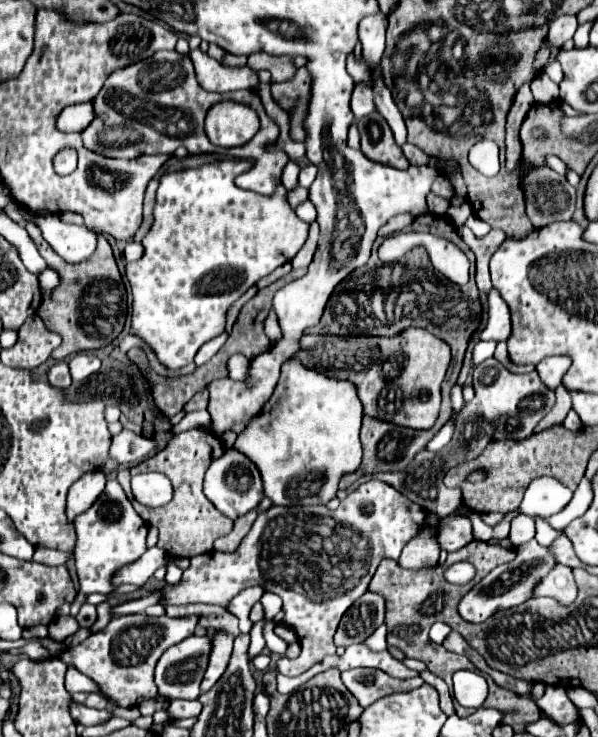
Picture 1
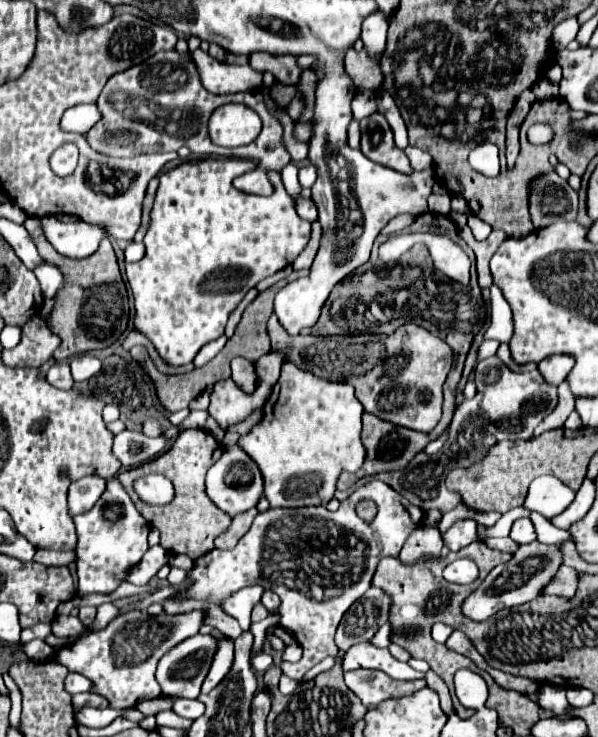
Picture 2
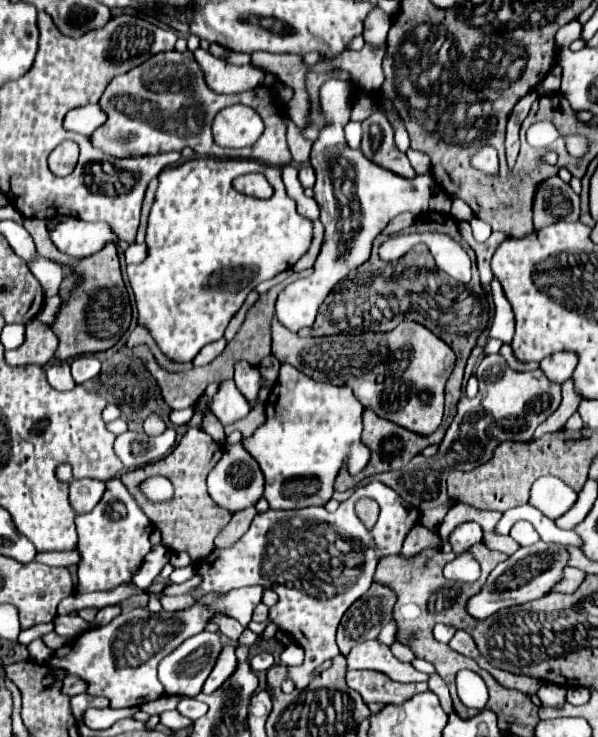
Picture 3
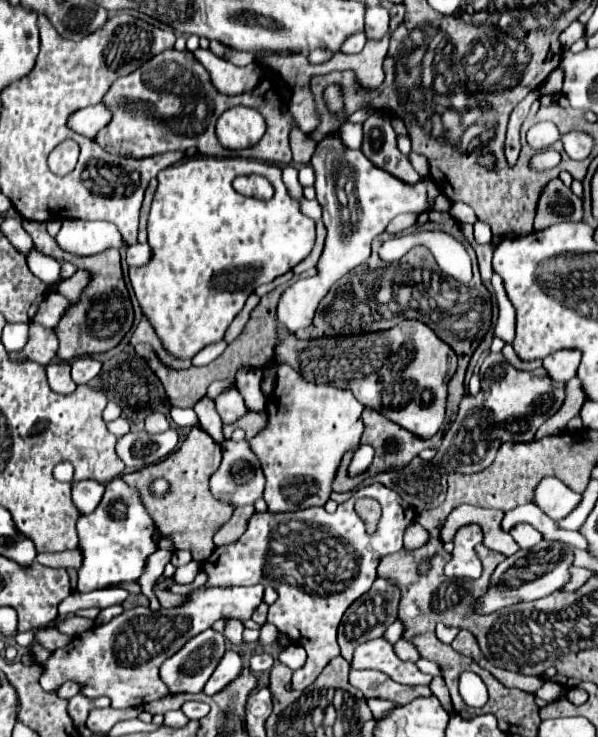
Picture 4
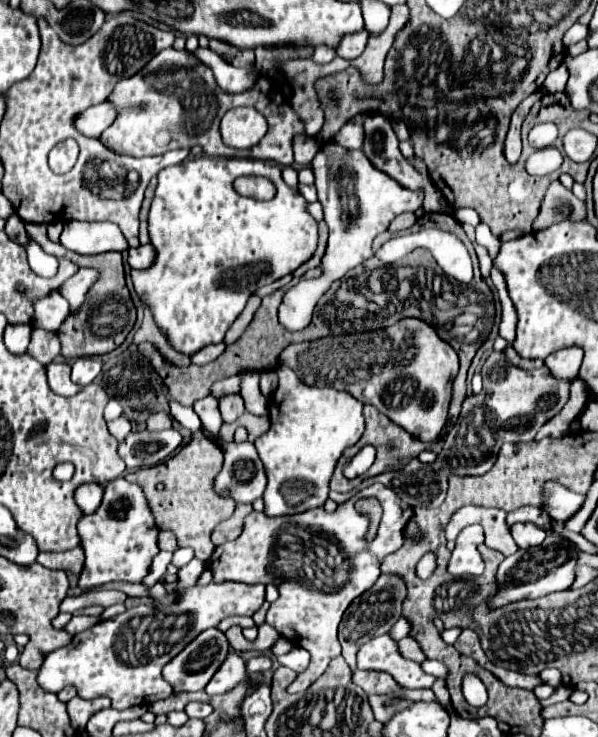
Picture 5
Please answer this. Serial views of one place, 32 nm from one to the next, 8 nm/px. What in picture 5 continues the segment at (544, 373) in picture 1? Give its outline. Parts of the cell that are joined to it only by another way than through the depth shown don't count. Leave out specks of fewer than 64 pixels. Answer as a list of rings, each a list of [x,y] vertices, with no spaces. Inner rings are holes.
[[[564,348],[550,354],[544,360],[550,374],[558,380],[572,380],[578,376],[578,368],[582,364],[582,348]]]

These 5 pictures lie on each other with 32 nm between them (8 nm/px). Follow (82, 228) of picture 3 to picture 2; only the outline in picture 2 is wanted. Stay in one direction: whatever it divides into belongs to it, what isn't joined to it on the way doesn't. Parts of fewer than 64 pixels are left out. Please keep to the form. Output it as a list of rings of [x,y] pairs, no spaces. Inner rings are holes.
[[[42,216],[38,218],[48,242],[70,260],[84,260],[92,256],[106,236],[104,228],[96,228],[84,222],[60,222],[56,216]]]

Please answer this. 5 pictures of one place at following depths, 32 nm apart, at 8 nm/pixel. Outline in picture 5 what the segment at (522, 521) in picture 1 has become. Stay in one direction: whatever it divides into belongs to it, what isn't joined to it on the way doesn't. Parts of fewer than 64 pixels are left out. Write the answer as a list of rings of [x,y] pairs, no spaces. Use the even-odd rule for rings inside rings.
[[[530,522],[514,524],[510,528],[510,532],[512,532],[512,538],[516,540],[518,548],[534,548],[534,546],[538,546],[546,538],[544,530],[540,530],[538,526],[534,526]]]

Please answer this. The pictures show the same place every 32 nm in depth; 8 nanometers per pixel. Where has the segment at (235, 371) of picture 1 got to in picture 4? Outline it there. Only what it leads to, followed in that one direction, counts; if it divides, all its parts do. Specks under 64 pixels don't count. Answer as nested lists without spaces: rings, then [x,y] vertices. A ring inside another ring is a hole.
[[[240,366],[240,372],[236,372],[236,388],[240,390],[240,394],[246,400],[248,410],[264,410],[266,398],[262,394],[262,372],[254,370],[250,366]]]

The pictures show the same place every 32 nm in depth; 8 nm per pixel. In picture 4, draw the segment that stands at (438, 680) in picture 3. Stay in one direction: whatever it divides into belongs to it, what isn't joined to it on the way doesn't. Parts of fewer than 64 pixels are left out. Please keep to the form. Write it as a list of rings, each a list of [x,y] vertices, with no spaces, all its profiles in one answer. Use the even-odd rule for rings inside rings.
[[[435,676],[430,682],[430,690],[432,690],[432,694],[440,700],[440,704],[442,704],[442,708],[446,710],[446,712],[452,712],[452,702],[450,702],[450,693],[448,688],[446,688],[446,684],[444,679],[441,676]]]

